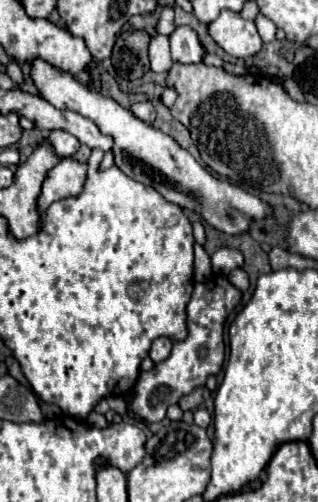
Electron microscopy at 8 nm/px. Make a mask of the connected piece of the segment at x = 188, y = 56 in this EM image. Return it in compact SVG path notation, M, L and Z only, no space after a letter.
M180 25L170 35L170 47L172 47L172 59L178 63L202 63L206 51L196 35L194 29Z

